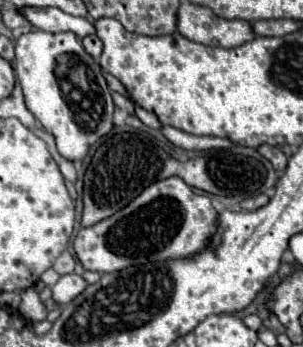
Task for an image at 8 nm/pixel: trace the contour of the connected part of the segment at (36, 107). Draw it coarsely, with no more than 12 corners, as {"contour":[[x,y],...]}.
{"contour":[[74,33],[16,41],[26,107],[82,161],[114,129],[104,73]]}

